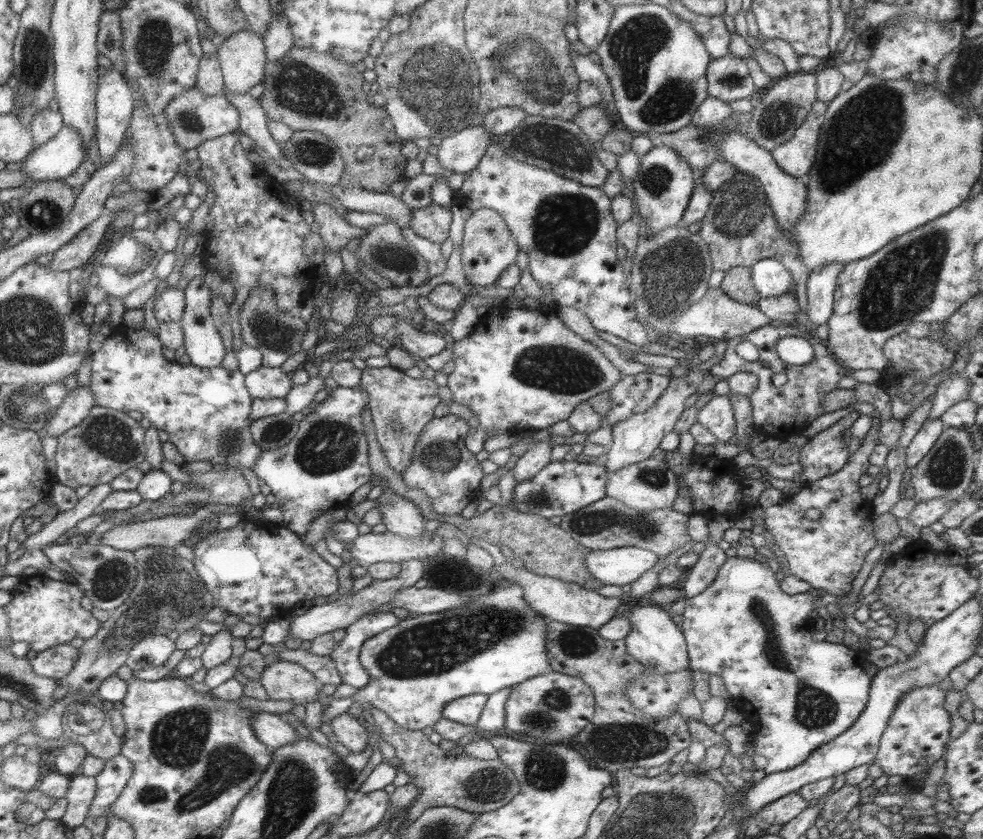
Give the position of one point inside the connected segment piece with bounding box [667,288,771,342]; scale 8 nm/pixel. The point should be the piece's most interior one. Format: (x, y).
(716, 317)

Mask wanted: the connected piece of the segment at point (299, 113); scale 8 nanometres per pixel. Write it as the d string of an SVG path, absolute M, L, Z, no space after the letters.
M295 46L284 57L274 61L275 64L265 64L265 72L260 80L263 92L258 103L268 120L282 122L293 131L315 131L331 140L344 164L338 186L354 186L369 192L387 192L395 180L404 178L408 160L401 155L401 142L395 137L394 126L387 111L383 107L373 106L366 97L365 81L361 72L329 53L318 53L313 49Z

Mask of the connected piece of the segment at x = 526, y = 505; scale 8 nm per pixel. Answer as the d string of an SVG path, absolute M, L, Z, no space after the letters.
M549 461L537 474L516 482L510 506L517 512L536 514L546 519L562 517L603 498L607 475L605 466L599 462Z

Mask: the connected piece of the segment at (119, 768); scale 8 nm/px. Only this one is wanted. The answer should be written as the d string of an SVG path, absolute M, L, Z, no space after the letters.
M117 754L113 758L105 761L101 772L95 776L95 797L89 805L88 816L93 818L111 818L111 804L115 798L121 794L127 780L129 780L131 771L131 762Z

